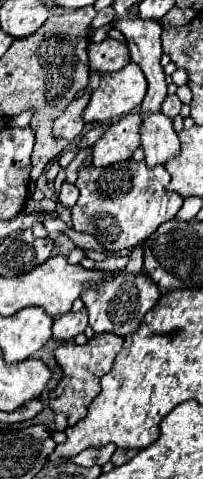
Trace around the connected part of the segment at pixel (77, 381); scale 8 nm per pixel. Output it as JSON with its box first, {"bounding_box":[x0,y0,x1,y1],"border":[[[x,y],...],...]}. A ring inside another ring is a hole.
{"bounding_box":[49,332,123,426],"border":[[[101,332],[95,334],[85,346],[77,346],[75,342],[67,342],[55,350],[55,362],[61,366],[63,376],[59,384],[49,392],[49,406],[55,412],[63,412],[69,418],[69,426],[75,426],[85,414],[91,404],[91,400],[99,394],[101,386],[99,380],[103,374],[107,374],[113,368],[113,360],[117,352],[121,350],[123,338],[113,332]]]}

